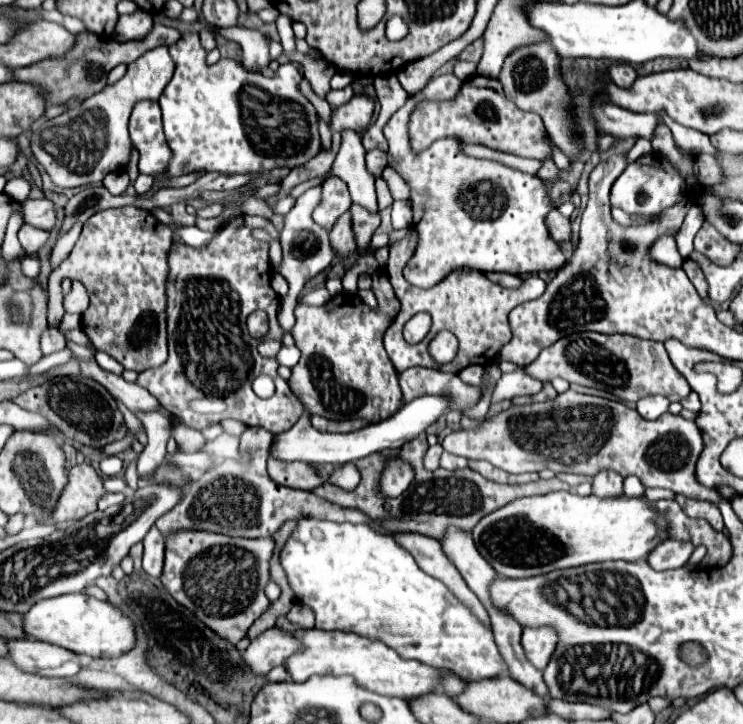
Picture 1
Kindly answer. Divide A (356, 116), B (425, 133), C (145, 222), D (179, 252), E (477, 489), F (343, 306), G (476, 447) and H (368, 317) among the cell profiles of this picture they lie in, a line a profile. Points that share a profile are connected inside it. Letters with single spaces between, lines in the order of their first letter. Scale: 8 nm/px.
A
B
C
D
E
F H
G

